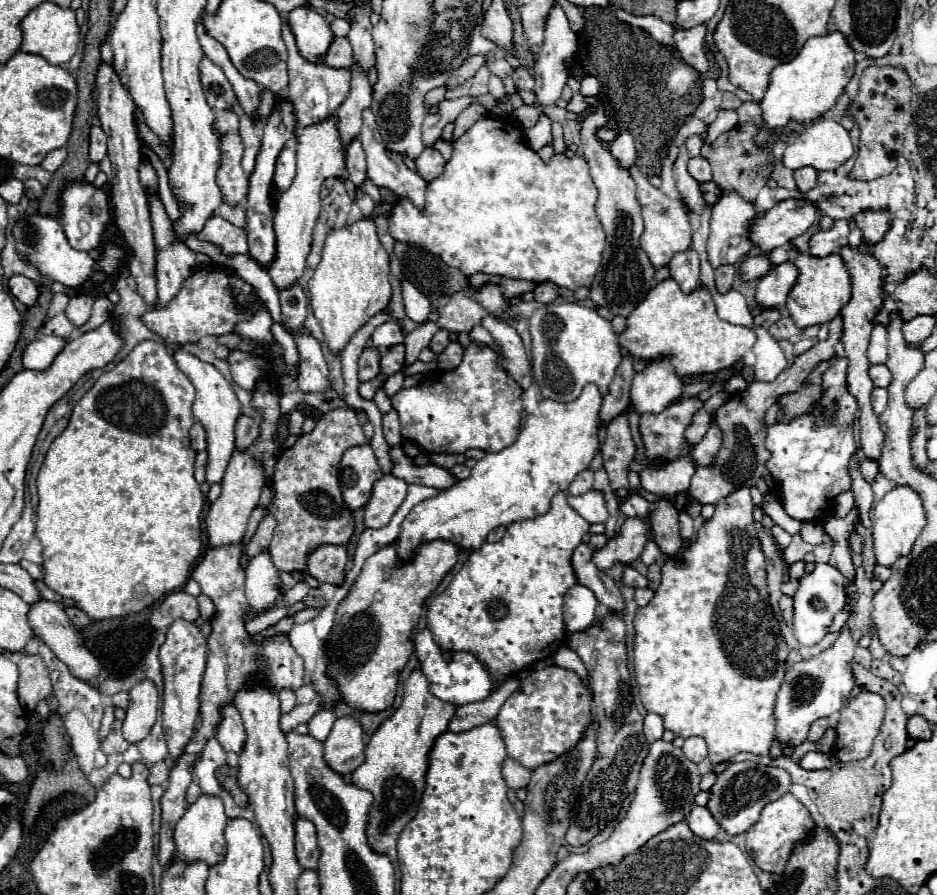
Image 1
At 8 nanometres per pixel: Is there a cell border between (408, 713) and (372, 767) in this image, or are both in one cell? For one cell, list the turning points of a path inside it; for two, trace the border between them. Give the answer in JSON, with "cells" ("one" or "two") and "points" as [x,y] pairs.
{"cells":"one","points":[[410,724],[375,767]]}

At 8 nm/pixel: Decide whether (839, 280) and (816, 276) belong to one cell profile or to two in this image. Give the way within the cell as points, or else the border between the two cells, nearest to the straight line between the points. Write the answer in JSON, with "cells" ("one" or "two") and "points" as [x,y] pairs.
{"cells":"one","points":[[827,289]]}

